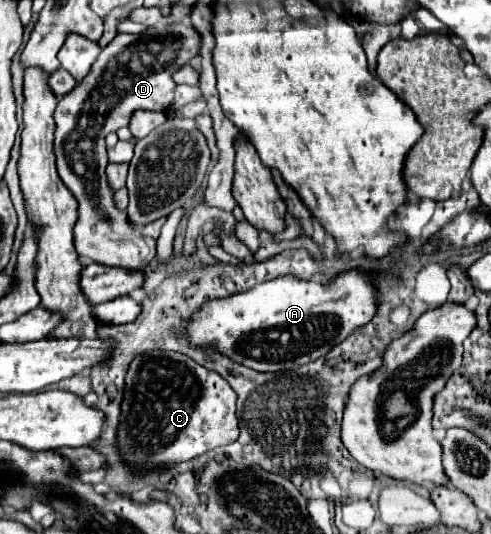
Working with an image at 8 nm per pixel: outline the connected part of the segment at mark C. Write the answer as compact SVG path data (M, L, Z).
M157 348L147 350L131 362L125 378L117 446L127 462L141 468L197 458L211 448L227 446L237 440L235 400L237 396L227 380L189 356Z

